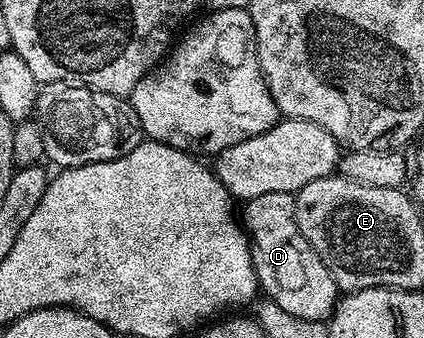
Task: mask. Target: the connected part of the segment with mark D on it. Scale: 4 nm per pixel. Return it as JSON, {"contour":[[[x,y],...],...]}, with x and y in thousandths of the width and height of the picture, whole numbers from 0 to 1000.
{"contour":[[[642,565],[642,577],[604,577],[604,589],[578,598],[566,630],[566,654],[580,680],[590,716],[590,763],[599,781],[599,799],[608,817],[608,840],[616,864],[634,888],[651,893],[679,932],[698,932],[708,944],[736,944],[767,953],[785,929],[800,888],[802,858],[788,817],[774,802],[774,790],[755,766],[755,754],[708,695],[703,663],[693,645],[696,574],[670,565]]]}

